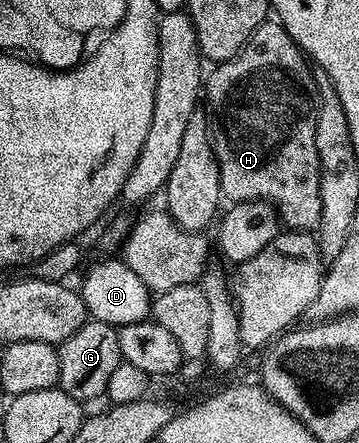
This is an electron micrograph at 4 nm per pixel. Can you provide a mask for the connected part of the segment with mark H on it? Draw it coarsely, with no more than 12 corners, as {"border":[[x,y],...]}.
{"border":[[281,23],[206,75],[221,196],[322,217],[312,67]]}

